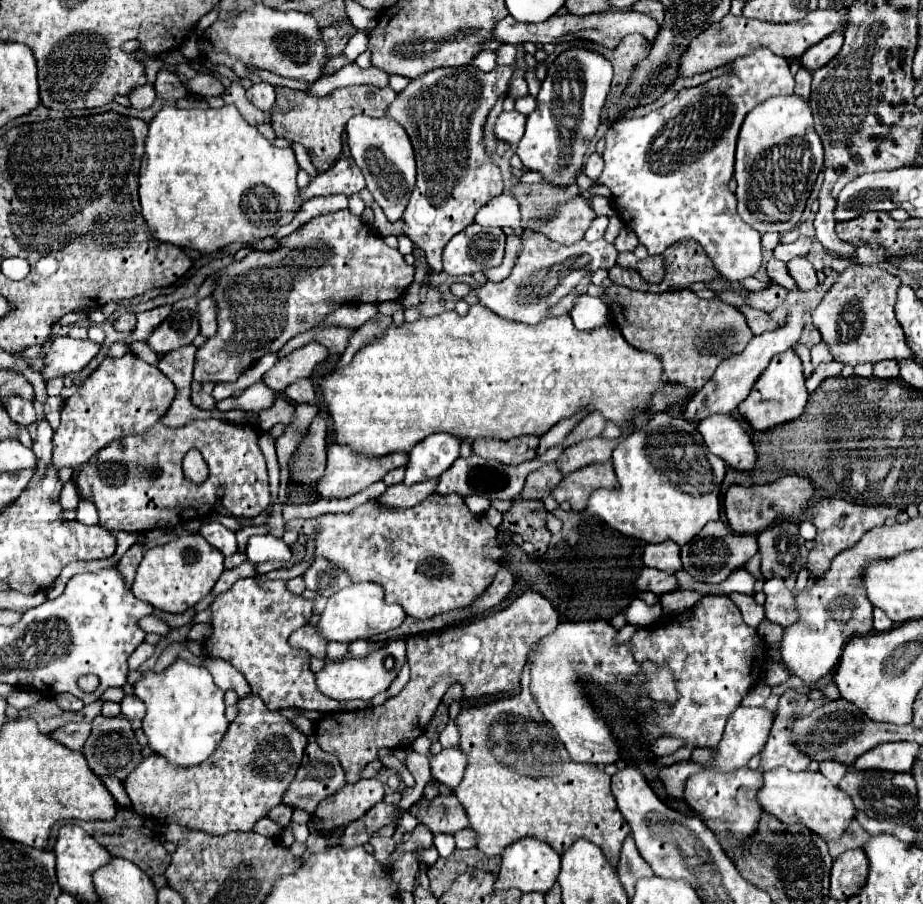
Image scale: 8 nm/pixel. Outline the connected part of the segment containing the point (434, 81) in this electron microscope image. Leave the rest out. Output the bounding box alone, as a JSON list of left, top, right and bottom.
[387,63,513,273]

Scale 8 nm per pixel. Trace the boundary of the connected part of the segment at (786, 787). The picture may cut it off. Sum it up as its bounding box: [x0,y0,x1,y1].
[757,767,855,839]

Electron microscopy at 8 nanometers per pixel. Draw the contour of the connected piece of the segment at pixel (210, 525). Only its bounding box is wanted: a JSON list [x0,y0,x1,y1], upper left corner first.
[199,521,237,555]

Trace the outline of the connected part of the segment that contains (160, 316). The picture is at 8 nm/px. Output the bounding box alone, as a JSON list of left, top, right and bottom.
[121,305,171,345]

